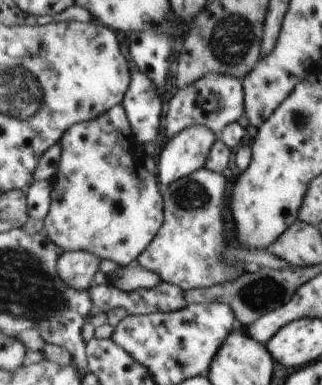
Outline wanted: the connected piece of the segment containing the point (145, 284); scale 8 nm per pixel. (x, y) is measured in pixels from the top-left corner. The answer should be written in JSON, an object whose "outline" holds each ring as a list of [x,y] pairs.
{"outline":[[[139,263],[131,266],[121,266],[109,276],[109,282],[126,293],[155,288],[161,281],[157,273],[147,270]]]}

